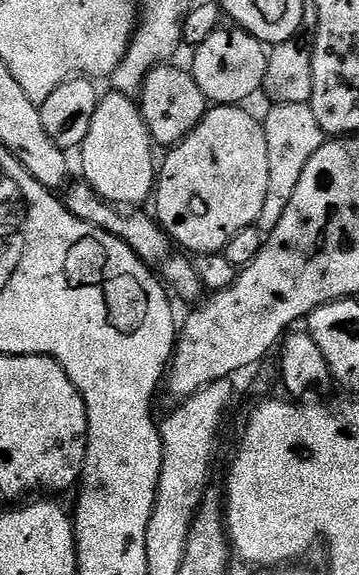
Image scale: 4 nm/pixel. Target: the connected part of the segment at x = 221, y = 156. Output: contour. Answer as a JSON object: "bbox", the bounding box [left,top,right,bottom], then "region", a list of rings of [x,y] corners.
{"bbox":[155,105,267,256],"region":[[[214,105],[197,127],[166,154],[155,179],[155,217],[182,251],[193,256],[224,251],[235,232],[256,223],[259,212],[263,212],[263,200],[267,200],[267,136],[258,115],[248,114],[240,105]]]}

